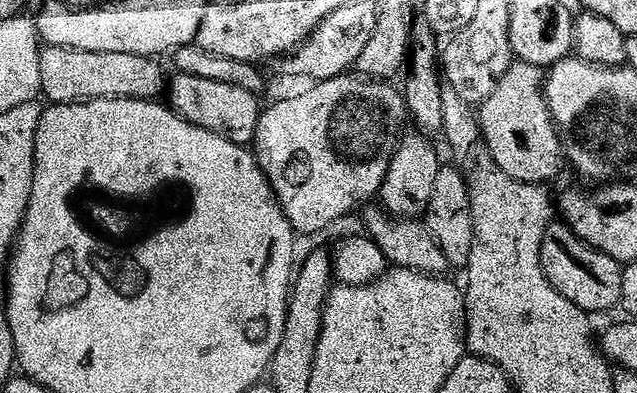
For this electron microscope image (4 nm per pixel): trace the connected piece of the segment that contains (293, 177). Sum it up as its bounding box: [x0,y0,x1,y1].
[253,74,409,237]

